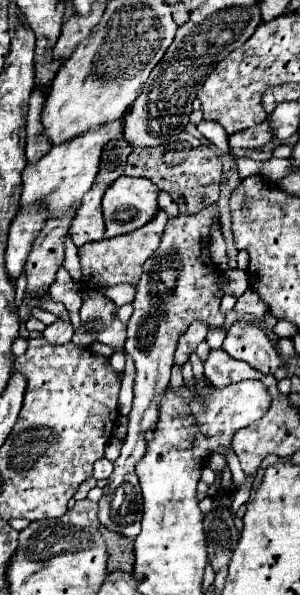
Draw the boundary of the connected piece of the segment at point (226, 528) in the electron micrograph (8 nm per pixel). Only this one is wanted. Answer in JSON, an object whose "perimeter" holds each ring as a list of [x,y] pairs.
{"perimeter":[[[222,473],[216,475],[216,483],[210,485],[208,489],[208,497],[212,497],[214,507],[204,517],[204,529],[206,529],[206,539],[208,539],[208,561],[214,567],[214,571],[230,563],[232,551],[238,543],[234,515],[230,511],[236,485],[230,485],[228,489],[224,489],[220,485],[220,479],[222,479]]]}

